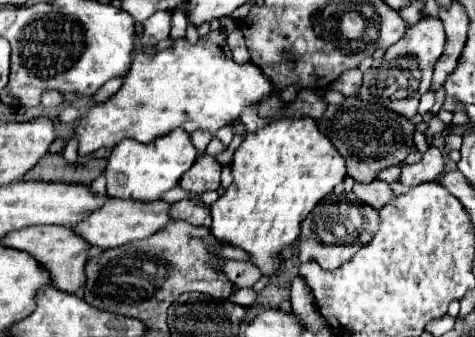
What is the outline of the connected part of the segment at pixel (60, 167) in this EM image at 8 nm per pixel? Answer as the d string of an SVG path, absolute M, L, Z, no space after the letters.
M44 155L34 169L36 181L60 181L60 183L78 183L90 185L98 175L104 173L106 161L96 161L96 169L86 169L84 165L68 165L62 155Z

